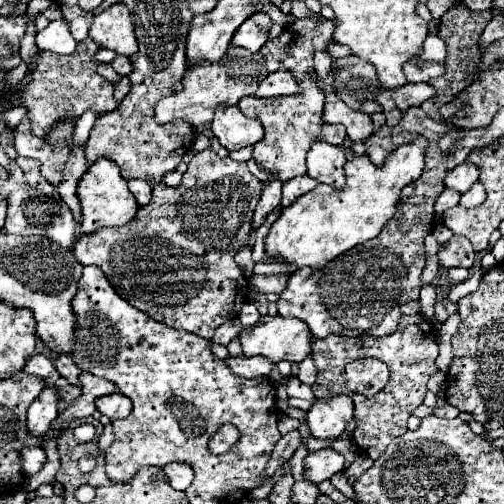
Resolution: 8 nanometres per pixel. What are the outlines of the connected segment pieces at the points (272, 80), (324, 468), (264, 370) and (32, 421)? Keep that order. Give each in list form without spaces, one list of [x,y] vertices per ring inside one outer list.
[[[282,69],[282,71],[274,71],[270,73],[264,81],[261,82],[256,97],[270,98],[276,95],[298,95],[300,93],[300,85],[294,79],[292,71]]]
[[[320,449],[316,453],[306,455],[304,459],[304,479],[318,485],[326,479],[330,479],[332,475],[340,473],[344,467],[344,457],[340,453],[336,453],[334,449]]]
[[[228,355],[226,365],[238,377],[260,377],[260,375],[268,375],[272,369],[272,363],[266,361],[266,357],[244,357],[244,355],[238,357]]]
[[[44,389],[38,399],[30,405],[28,409],[28,431],[30,435],[42,435],[50,429],[50,421],[54,421],[54,417],[58,415],[58,393]]]

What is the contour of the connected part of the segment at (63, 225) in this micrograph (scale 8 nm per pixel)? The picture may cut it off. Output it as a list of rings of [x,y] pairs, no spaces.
[[[66,203],[60,205],[60,211],[54,215],[50,227],[46,229],[46,235],[56,241],[58,245],[66,245],[68,249],[74,247],[76,239],[74,239],[74,219],[72,219],[72,213],[68,209]]]

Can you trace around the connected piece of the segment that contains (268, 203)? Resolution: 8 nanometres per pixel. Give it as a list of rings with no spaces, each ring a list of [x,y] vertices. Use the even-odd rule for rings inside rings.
[[[274,177],[268,179],[268,183],[264,185],[262,197],[254,209],[254,217],[252,217],[252,229],[258,229],[264,225],[268,213],[280,205],[280,193],[282,193],[282,181],[274,181]]]

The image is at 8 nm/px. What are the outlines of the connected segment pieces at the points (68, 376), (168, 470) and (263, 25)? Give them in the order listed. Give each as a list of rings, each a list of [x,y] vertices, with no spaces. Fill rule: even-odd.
[[[60,355],[56,361],[54,361],[54,367],[56,371],[68,381],[68,383],[74,383],[74,385],[80,385],[78,381],[78,375],[80,375],[80,369],[70,361],[68,355]]]
[[[170,463],[166,465],[164,469],[164,475],[168,477],[168,483],[178,489],[178,491],[184,491],[190,487],[192,479],[194,479],[194,471],[188,467],[188,465],[178,465],[178,463]]]
[[[254,13],[240,25],[240,29],[234,33],[232,43],[238,47],[244,47],[252,53],[256,53],[268,39],[268,31],[272,27],[272,21],[266,13]]]

